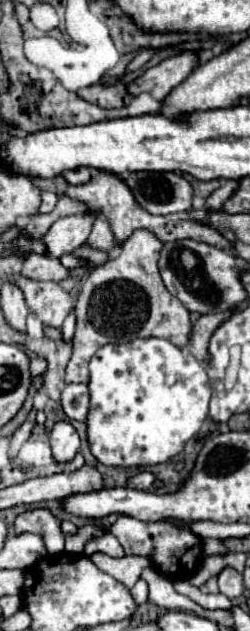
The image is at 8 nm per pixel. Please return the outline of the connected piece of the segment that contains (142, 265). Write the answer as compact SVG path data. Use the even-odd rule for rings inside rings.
M138 229L124 241L114 259L86 275L76 301L76 333L72 339L72 357L66 367L66 383L88 383L88 363L106 343L126 343L136 337L160 337L180 349L190 343L190 311L164 287L158 271L160 249L162 241L146 229Z

